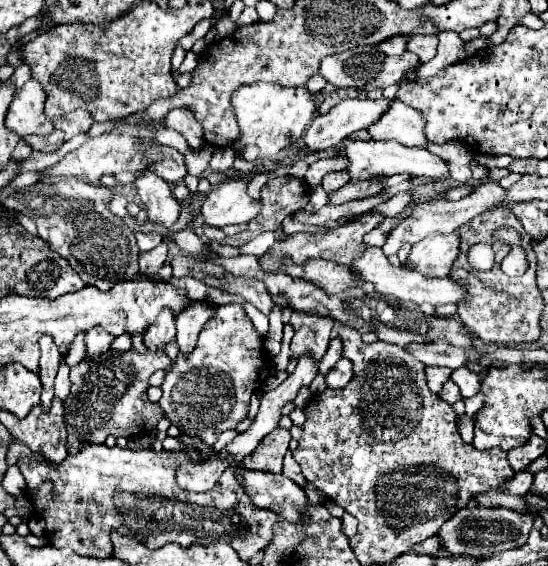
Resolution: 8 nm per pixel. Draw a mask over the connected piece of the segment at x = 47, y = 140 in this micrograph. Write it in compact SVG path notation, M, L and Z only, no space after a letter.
M54 130L50 136L36 136L36 134L32 134L32 136L26 136L24 138L34 150L40 150L40 152L56 152L62 144L64 144L64 132L60 132L60 130Z

